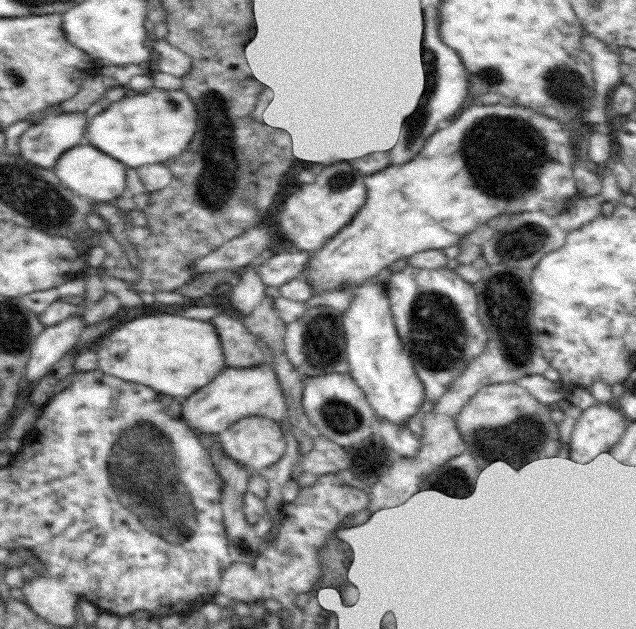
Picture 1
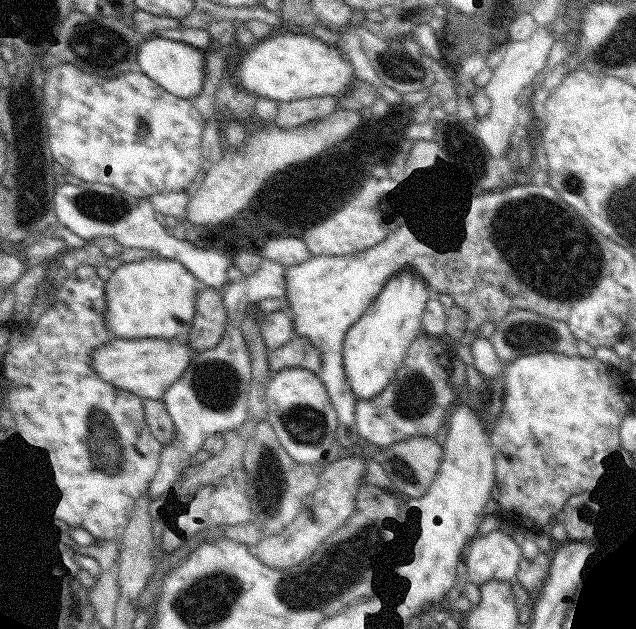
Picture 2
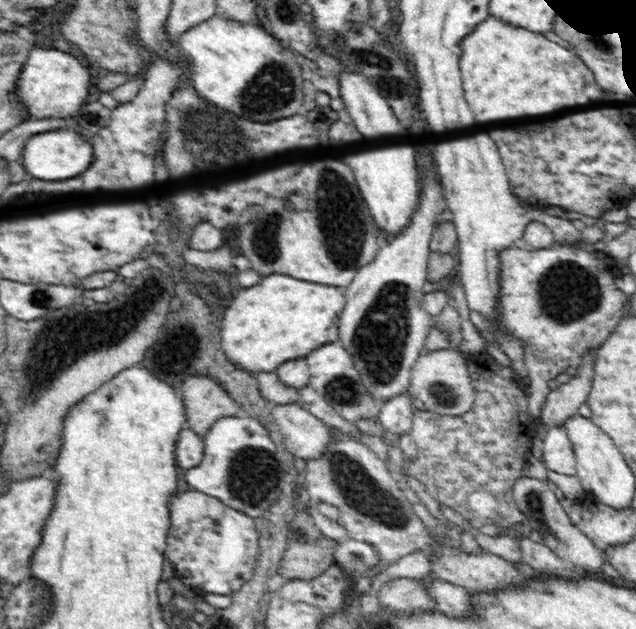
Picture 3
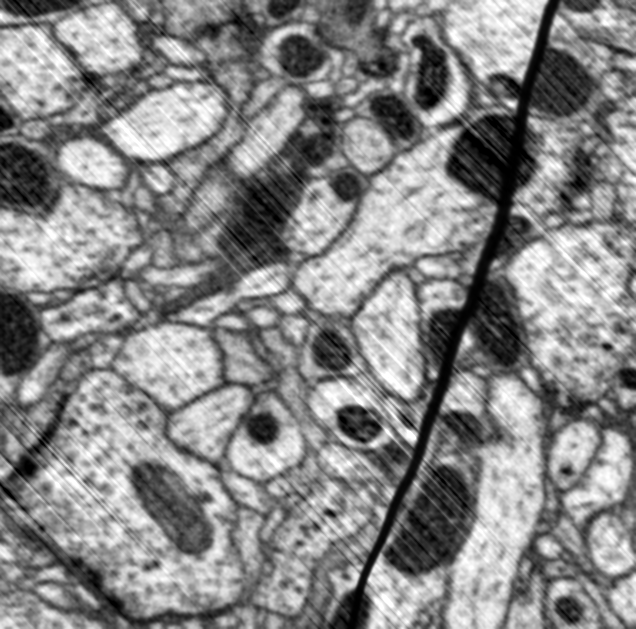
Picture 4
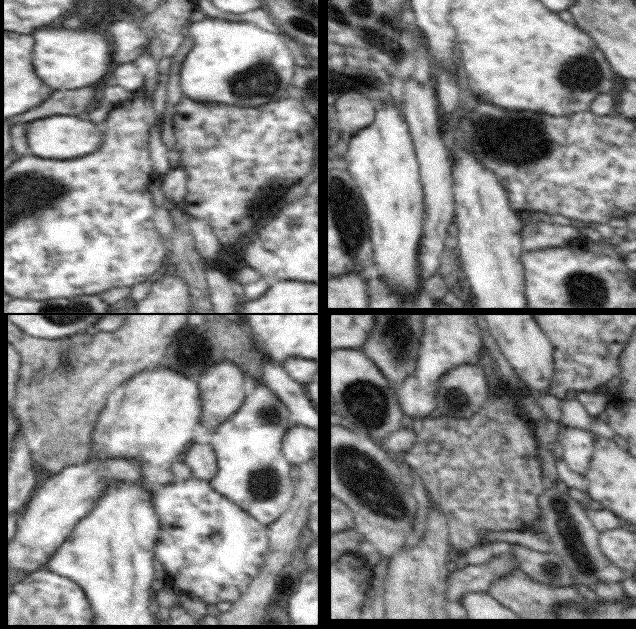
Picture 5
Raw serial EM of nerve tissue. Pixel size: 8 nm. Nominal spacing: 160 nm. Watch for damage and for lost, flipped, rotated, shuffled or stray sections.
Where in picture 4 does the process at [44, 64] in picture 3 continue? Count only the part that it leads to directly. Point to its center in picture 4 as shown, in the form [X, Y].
[104, 38]

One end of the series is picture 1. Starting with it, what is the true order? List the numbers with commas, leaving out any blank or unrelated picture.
1, 4, 2, 5, 3

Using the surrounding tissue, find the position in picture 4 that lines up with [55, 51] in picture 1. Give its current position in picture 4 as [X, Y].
[58, 52]

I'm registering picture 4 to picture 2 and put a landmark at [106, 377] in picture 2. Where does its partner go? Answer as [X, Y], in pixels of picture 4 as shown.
[161, 465]

